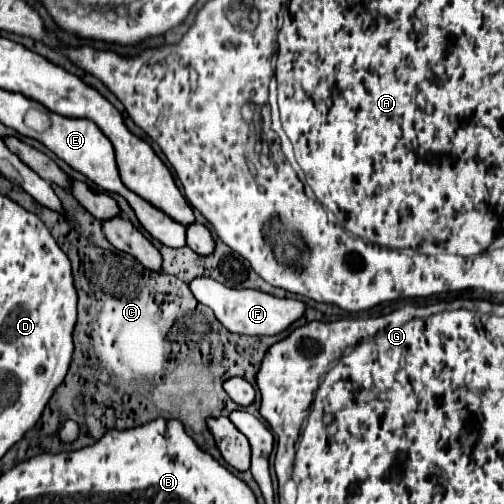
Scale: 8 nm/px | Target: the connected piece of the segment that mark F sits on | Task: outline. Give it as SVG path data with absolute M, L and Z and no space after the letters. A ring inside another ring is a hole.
M196 277L192 279L190 291L194 293L194 297L210 307L216 315L216 319L232 333L244 333L244 335L276 335L280 331L284 331L290 323L294 323L306 309L306 305L298 299L278 299L270 293L264 291L256 291L256 289L232 289L226 287L222 283L218 283L216 279L208 279L208 277Z

